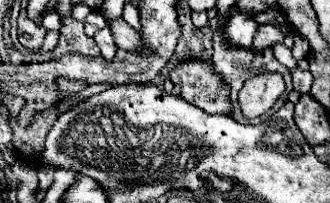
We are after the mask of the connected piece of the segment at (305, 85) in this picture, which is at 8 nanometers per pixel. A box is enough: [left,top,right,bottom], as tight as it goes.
[290,69,313,95]

